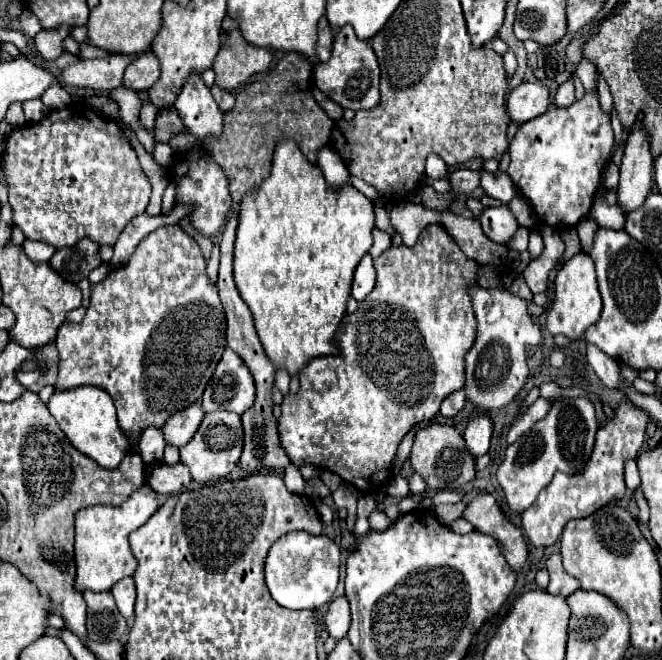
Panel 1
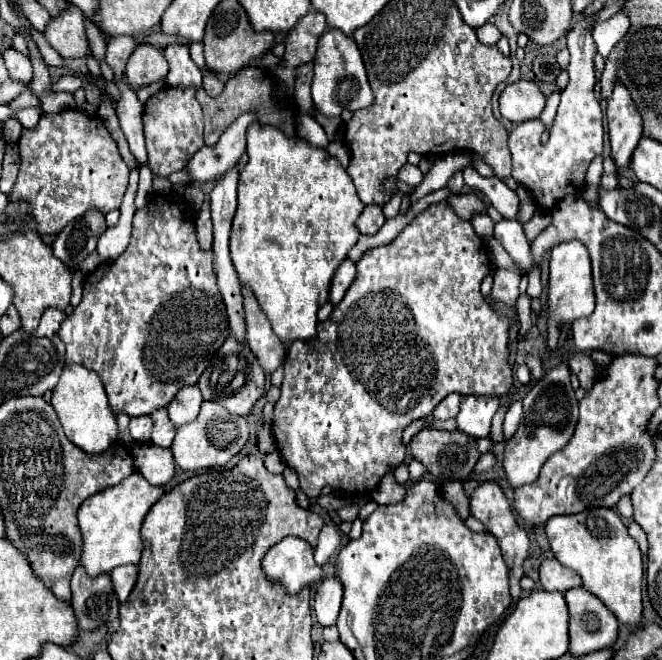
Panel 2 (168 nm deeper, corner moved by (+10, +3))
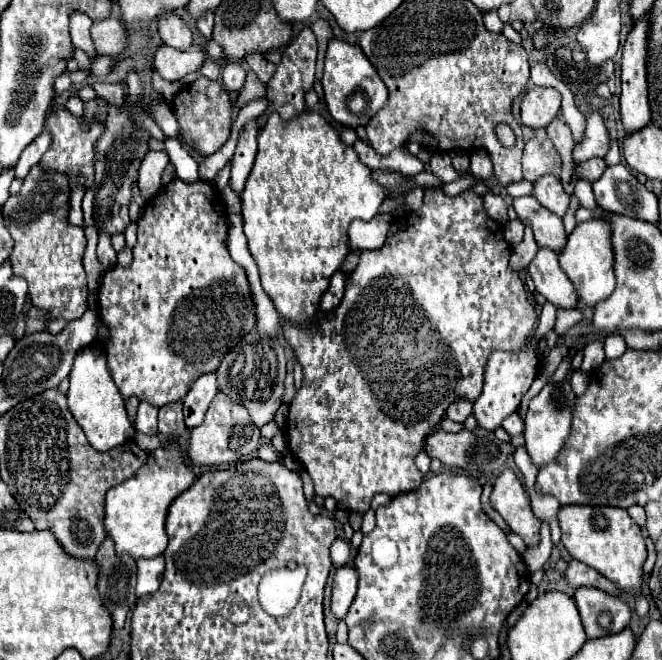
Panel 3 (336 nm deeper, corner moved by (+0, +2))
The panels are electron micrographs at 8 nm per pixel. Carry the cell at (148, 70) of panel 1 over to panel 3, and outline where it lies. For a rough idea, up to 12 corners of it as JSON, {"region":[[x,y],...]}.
{"region":[[164,44],[154,68],[164,80],[200,70],[206,52],[198,44],[176,50]]}

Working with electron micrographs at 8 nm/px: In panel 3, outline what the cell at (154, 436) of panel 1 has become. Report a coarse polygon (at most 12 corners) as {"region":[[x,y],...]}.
{"region":[[140,402],[134,426],[142,434],[158,434],[158,408]]}

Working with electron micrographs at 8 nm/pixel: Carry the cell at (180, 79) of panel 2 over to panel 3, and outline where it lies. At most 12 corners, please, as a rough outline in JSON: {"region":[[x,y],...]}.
{"region":[[172,10],[158,16],[158,34],[164,44],[184,50],[192,32]]}

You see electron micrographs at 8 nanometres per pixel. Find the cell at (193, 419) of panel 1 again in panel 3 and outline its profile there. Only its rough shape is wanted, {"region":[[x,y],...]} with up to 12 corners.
{"region":[[216,374],[200,376],[184,398],[184,422],[196,428],[218,394]]}

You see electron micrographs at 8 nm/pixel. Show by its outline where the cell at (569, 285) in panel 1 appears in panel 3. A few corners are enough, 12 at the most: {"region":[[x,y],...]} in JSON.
{"region":[[580,222],[560,254],[580,300],[616,286],[612,228]]}

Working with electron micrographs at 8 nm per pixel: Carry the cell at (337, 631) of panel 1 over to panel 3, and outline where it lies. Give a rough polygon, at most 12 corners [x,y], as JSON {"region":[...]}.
{"region":[[352,566],[334,574],[330,610],[344,618],[354,602],[358,574]]}

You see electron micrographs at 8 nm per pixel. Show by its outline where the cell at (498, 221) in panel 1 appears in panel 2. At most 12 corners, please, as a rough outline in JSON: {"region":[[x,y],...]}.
{"region":[[516,219],[494,225],[494,239],[528,271],[530,241]]}

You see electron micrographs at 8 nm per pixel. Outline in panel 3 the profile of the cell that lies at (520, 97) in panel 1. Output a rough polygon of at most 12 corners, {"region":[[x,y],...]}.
{"region":[[530,88],[520,120],[546,128],[560,112],[560,92]]}

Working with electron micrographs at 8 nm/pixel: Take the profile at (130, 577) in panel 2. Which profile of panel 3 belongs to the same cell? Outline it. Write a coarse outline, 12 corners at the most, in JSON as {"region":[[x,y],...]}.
{"region":[[164,558],[138,560],[136,594],[152,594],[164,576]]}

